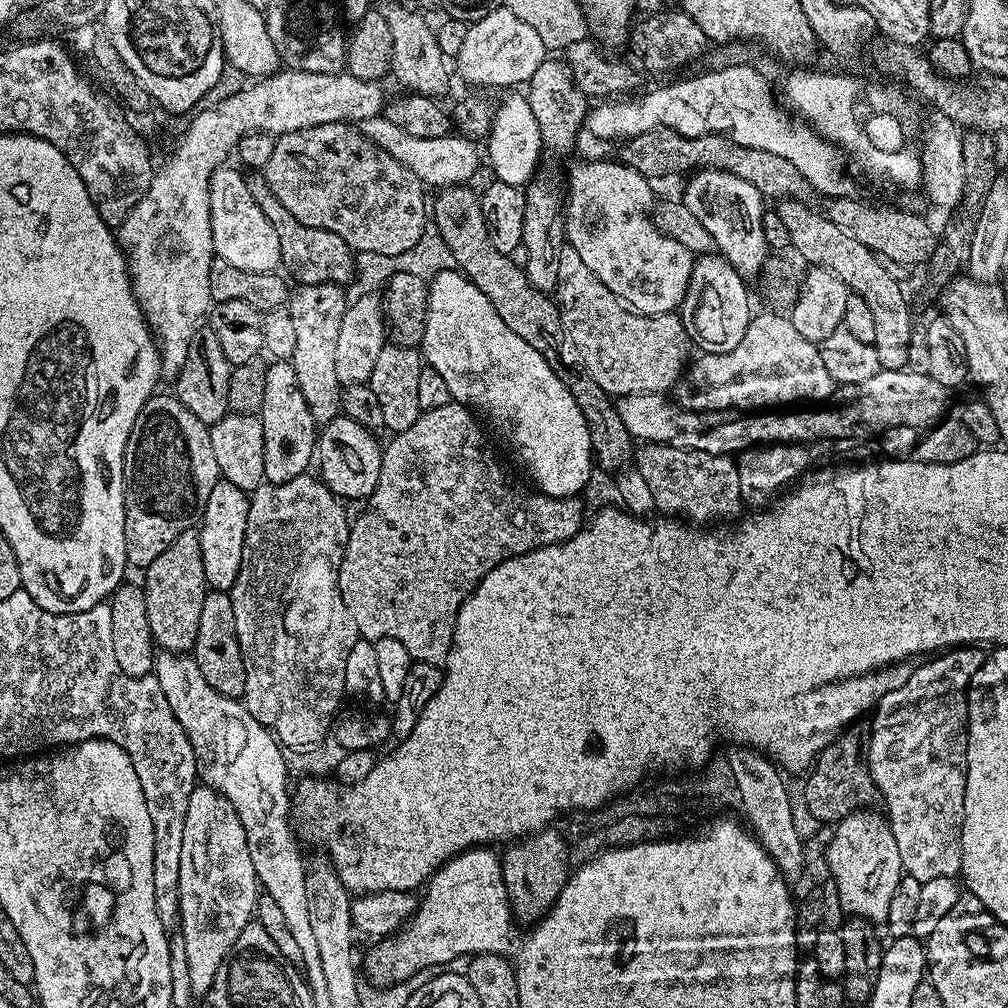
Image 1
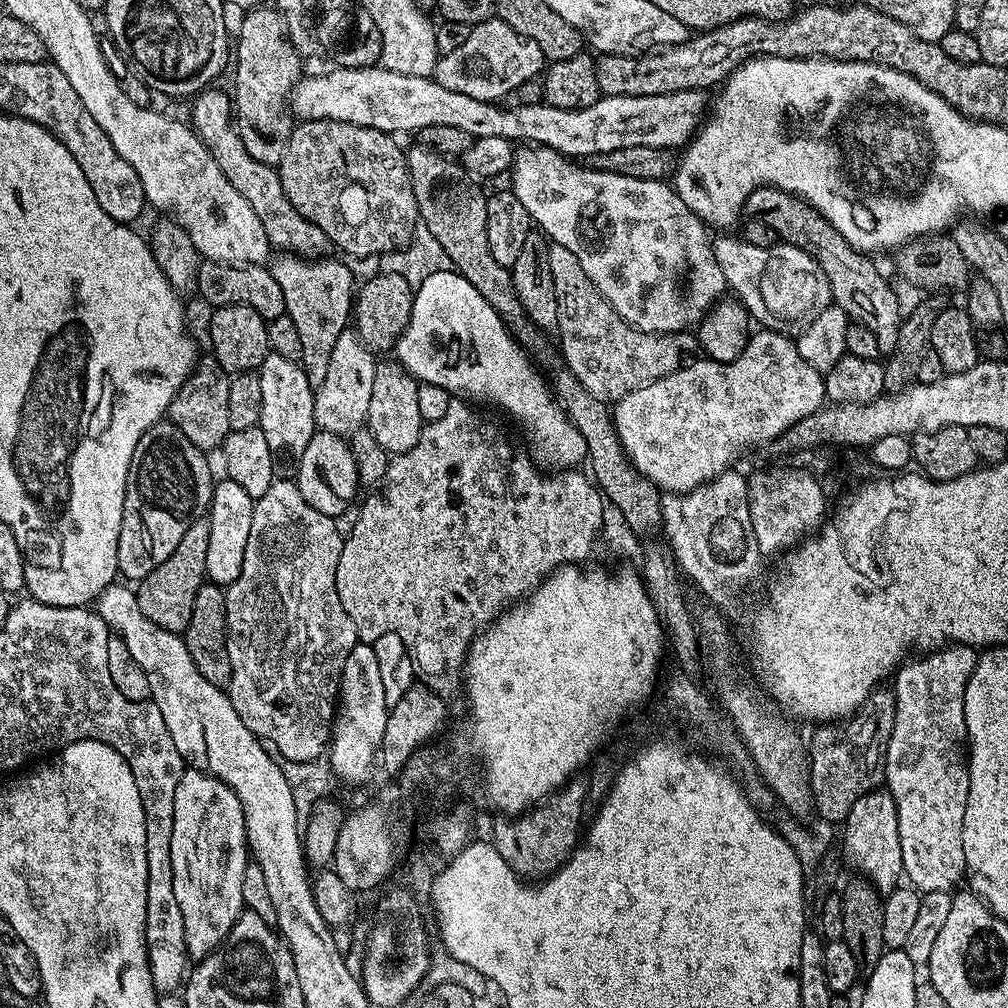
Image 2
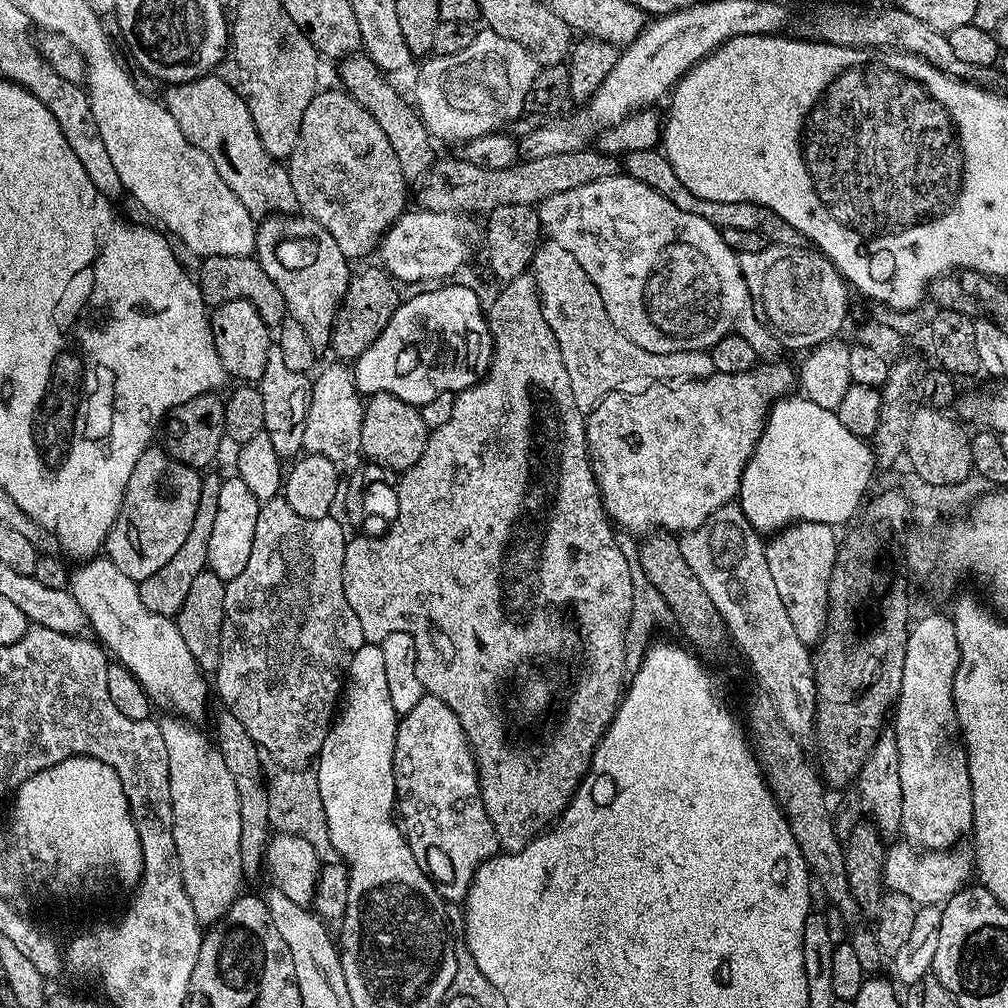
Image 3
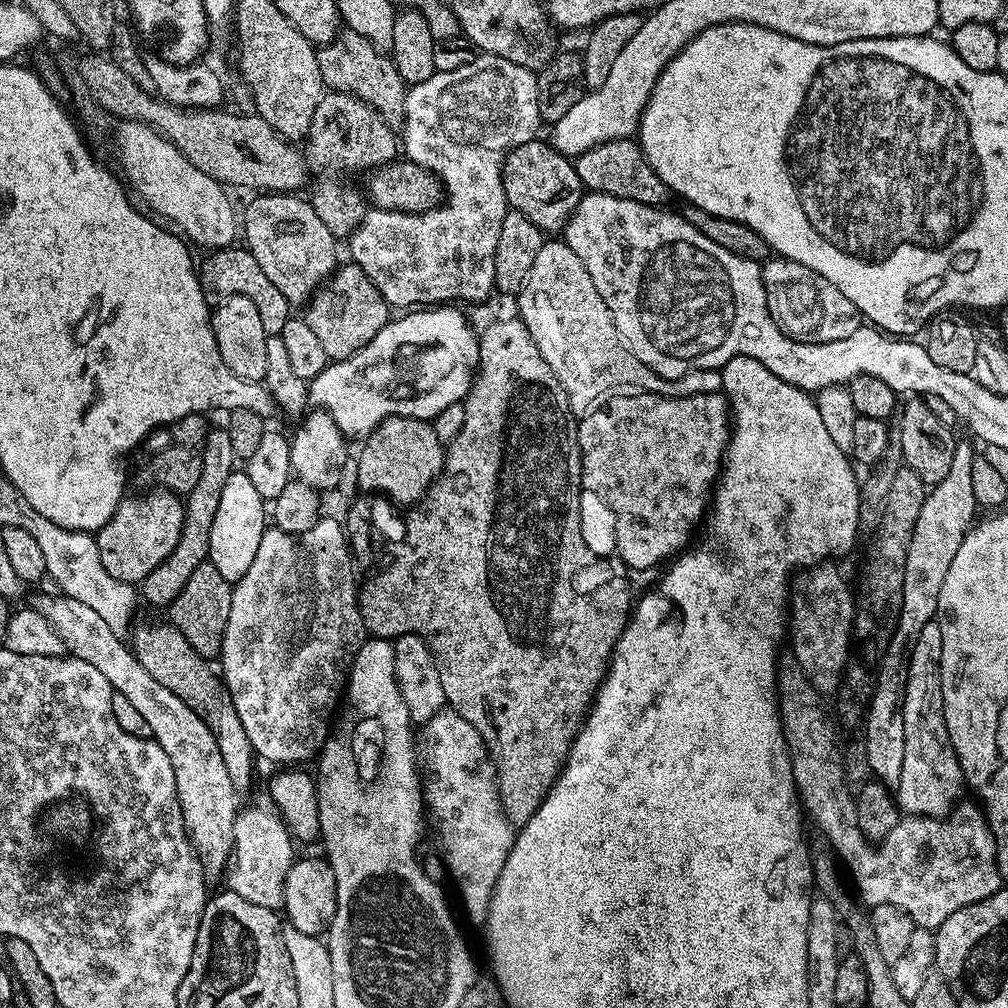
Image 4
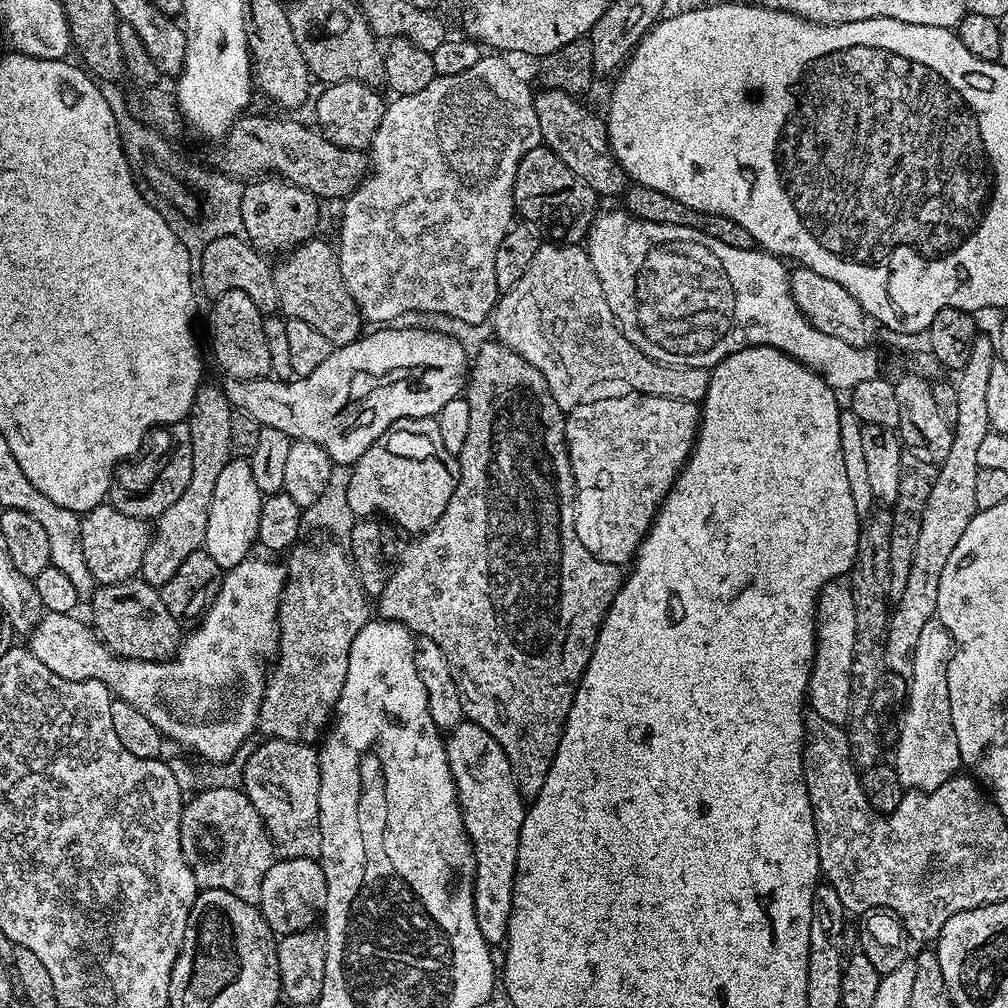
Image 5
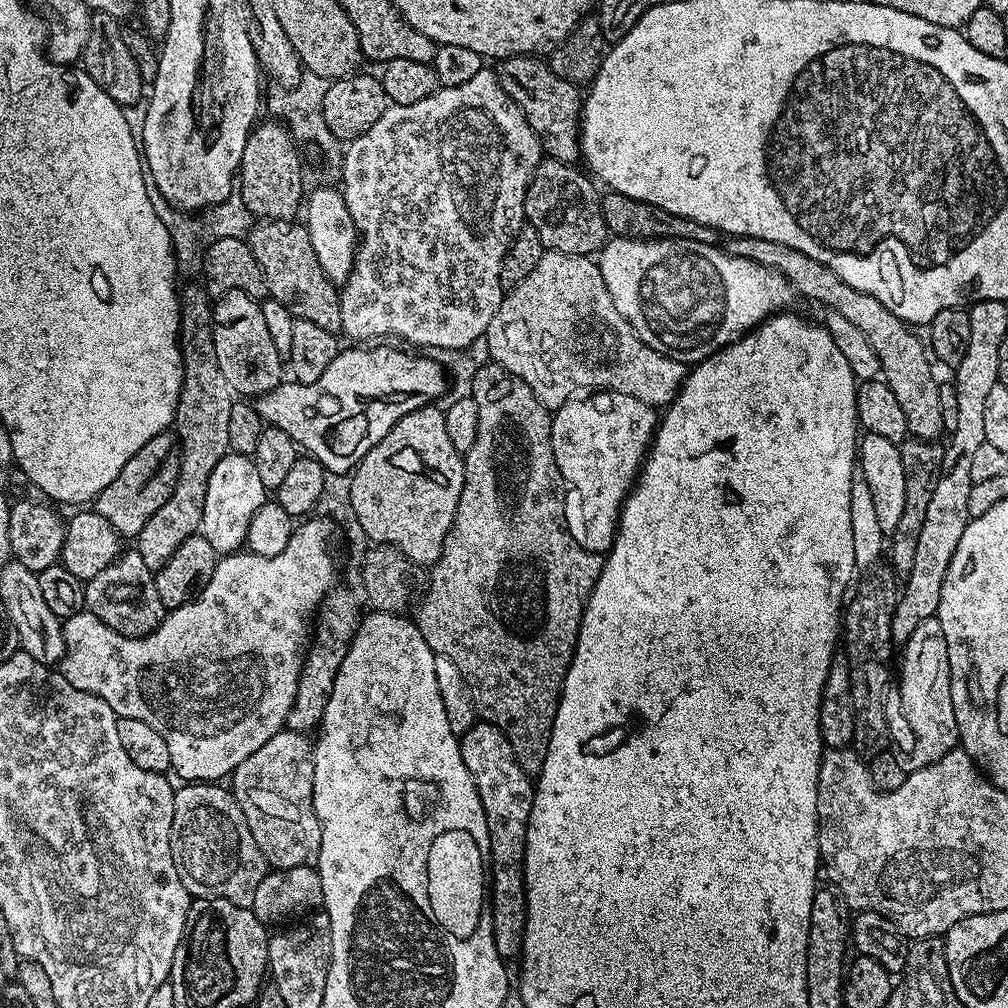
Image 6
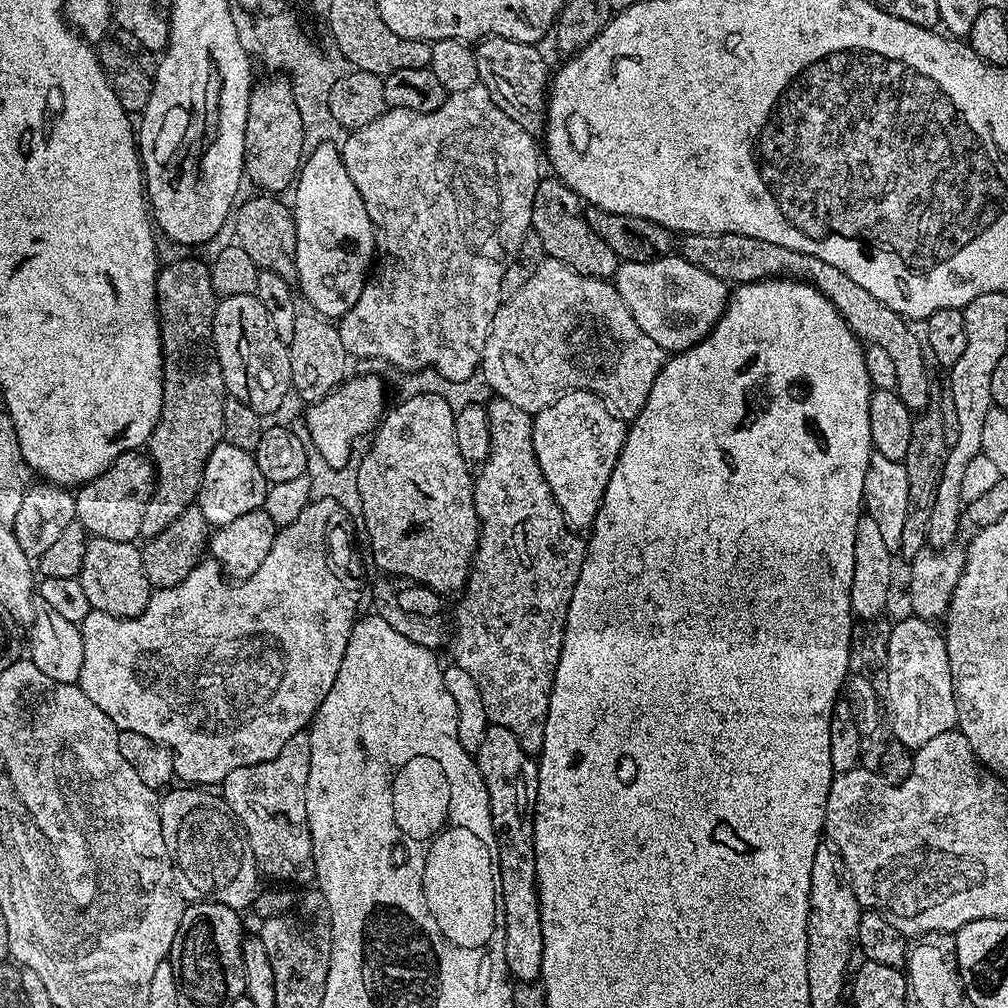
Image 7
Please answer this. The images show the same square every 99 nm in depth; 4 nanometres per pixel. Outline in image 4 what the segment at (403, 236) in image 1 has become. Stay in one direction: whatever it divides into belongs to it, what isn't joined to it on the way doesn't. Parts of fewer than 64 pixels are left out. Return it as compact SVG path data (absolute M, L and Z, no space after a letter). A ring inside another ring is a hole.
M328 90L318 102L314 118L310 118L307 144L308 171L314 177L310 184L310 203L318 218L326 222L326 230L330 230L333 236L351 237L352 231L364 221L366 196L344 175L347 172L360 172L363 168L379 168L381 164L397 159L397 133L366 102L343 90Z

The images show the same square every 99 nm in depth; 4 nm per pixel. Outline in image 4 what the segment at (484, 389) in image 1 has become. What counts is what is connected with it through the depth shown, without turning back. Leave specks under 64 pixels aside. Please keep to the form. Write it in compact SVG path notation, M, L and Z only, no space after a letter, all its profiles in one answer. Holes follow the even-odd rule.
M424 306L419 310L408 310L397 318L389 319L386 326L382 326L382 330L378 330L378 334L374 334L374 338L370 338L370 342L366 342L354 354L347 356L345 360L334 360L329 362L320 373L315 376L308 385L308 398L313 405L319 406L323 411L332 415L334 422L338 426L338 430L344 433L345 437L360 436L359 438L367 438L371 432L383 420L387 420L389 416L409 416L415 420L431 421L442 410L446 410L446 406L458 404L467 396L469 388L472 387L472 381L476 374L476 369L480 363L480 341L478 339L477 329L472 329L468 325L468 320L459 312L456 306Z

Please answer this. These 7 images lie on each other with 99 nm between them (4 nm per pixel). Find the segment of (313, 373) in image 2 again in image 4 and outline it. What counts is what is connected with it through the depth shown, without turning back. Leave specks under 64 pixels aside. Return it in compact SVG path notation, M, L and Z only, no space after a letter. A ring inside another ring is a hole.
M265 192L253 195L253 200L242 208L242 240L247 249L252 252L258 266L270 278L282 294L286 296L292 306L303 305L312 293L331 277L338 267L336 260L337 237L330 230L326 230L326 222L318 218L314 206L300 194L287 192Z

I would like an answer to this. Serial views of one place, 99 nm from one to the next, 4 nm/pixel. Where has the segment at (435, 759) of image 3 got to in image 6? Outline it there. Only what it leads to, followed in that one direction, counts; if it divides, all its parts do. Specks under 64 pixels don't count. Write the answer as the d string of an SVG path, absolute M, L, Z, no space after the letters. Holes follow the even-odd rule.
M477 722L466 734L459 737L462 750L462 762L466 762L466 770L470 770L470 778L474 778L474 786L482 798L482 810L486 814L486 822L490 830L490 919L494 946L498 946L498 954L505 962L512 962L524 951L524 931L526 930L526 886L524 885L524 855L526 854L526 830L532 809L533 781L518 766L514 758L514 750L498 730L498 726Z

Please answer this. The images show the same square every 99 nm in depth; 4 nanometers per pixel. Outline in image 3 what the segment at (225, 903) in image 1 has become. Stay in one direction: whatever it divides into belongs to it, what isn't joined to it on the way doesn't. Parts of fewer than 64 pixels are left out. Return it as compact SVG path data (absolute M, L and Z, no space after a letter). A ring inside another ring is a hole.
M165 715L165 720L159 721L162 730L162 742L166 742L166 754L168 755L168 773L170 774L170 798L172 799L172 829L174 830L174 846L178 850L178 862L182 870L182 882L186 886L186 894L190 898L190 906L194 906L194 914L198 918L198 922L202 926L211 926L220 920L236 897L241 895L242 888L240 883L246 880L244 871L242 870L242 850L240 843L242 842L242 814L238 814L238 786L234 786L234 774L230 774L230 770L226 770L226 762L222 762L222 754L220 749L216 747L211 739L208 740L199 732L195 723L189 722L183 718L177 718L175 715Z

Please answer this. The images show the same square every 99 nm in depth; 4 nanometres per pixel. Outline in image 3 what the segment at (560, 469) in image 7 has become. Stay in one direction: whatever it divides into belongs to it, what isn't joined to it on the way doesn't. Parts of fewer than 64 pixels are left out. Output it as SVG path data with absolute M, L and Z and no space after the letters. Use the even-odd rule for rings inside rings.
M760 362L753 366L749 372L718 372L701 380L685 380L683 382L652 382L641 392L636 390L617 390L612 392L605 400L601 400L595 408L586 416L586 431L588 434L588 454L592 462L592 471L596 473L596 485L600 488L600 499L604 501L604 511L608 513L608 519L617 529L625 528L633 532L636 538L643 537L649 530L663 530L673 534L687 534L714 514L723 504L731 504L739 497L740 479L748 459L764 433L764 426L768 413L777 400L783 400L797 387L798 376L788 364L776 364L780 362Z

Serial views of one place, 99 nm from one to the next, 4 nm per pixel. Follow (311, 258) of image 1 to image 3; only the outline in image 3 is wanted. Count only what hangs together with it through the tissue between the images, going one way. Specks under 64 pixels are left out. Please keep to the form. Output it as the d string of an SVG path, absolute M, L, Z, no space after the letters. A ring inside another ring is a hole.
M216 75L199 76L185 84L165 87L162 95L164 108L170 118L178 122L178 130L182 130L191 144L214 162L218 178L234 190L234 198L246 206L253 218L295 213L298 205L287 167L273 159L266 146L262 146L247 99Z

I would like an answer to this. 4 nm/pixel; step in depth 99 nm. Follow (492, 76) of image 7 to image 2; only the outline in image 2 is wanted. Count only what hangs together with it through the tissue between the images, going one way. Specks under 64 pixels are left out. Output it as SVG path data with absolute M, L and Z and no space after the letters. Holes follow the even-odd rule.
M757 186L746 198L743 215L750 220L766 222L766 226L773 227L777 241L793 244L813 256L830 282L833 297L853 321L865 324L874 334L880 353L889 354L894 350L902 319L900 300L896 297L895 290L884 281L883 274L868 261L871 259L865 253L853 250L846 238L842 238L842 234L838 234L838 230L834 230L834 226L826 222L821 212L815 212L805 200L791 196L780 188Z

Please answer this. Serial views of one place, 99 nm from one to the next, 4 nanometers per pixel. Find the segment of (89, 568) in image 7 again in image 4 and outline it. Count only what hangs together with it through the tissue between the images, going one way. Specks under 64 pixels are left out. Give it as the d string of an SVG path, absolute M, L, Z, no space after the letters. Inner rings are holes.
M137 623L130 632L132 653L136 655L138 662L142 662L150 678L158 678L158 682L162 682L166 690L178 694L178 698L182 698L182 702L186 702L186 706L190 706L190 710L194 710L194 714L198 714L202 722L206 722L210 734L214 734L214 742L218 742L226 774L230 774L230 786L234 786L237 794L244 794L252 784L252 771L258 765L258 757L250 746L250 738L246 738L246 730L242 726L242 718L238 718L238 710L234 710L232 696L214 668L212 673L212 668L208 665L211 663L200 656L194 646L186 642L186 638L182 638L182 634L172 623L163 623Z

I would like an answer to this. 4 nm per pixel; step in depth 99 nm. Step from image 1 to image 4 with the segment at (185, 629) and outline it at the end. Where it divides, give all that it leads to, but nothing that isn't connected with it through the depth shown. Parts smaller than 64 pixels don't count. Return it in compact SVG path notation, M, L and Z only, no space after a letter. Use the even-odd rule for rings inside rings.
M209 427L208 437L202 450L202 474L198 474L198 482L194 482L194 490L186 493L184 500L184 524L180 527L180 536L175 546L165 554L164 560L158 562L158 566L154 566L154 570L150 570L150 574L146 574L146 578L140 581L138 592L143 603L145 600L148 604L161 604L161 606L172 604L182 590L182 586L190 578L190 574L207 561L210 526L214 526L214 514L218 511L218 501L222 499L226 478L230 478L237 464L227 427Z

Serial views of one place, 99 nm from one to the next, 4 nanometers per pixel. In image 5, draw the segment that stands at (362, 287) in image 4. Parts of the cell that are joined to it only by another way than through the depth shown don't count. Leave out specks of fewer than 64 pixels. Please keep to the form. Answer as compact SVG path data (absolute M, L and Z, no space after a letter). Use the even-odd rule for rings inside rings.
M313 238L299 245L281 259L285 260L280 265L275 265L279 311L285 317L314 326L314 330L319 330L332 345L341 348L360 339L362 317L354 298L350 298L346 282L342 280L337 249L320 239Z

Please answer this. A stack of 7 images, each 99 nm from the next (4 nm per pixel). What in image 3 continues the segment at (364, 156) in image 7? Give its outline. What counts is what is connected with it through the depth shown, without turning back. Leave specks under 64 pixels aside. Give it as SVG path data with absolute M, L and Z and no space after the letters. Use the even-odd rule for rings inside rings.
M487 30L477 31L474 42L466 46L466 50L458 50L458 54L445 56L433 55L425 59L416 76L415 107L420 113L428 132L437 141L456 140L463 142L485 136L488 132L499 132L505 126L521 119L525 115L524 103L529 103L530 93L541 64L518 42L510 42L510 38L502 38L502 34L494 34ZM405 211L384 233L378 245L379 263L389 276L400 282L405 280L408 284L416 284L419 280L444 282L455 277L452 275L467 262L468 255L472 252L468 245L468 224L464 221L467 219L450 212L412 211Z

